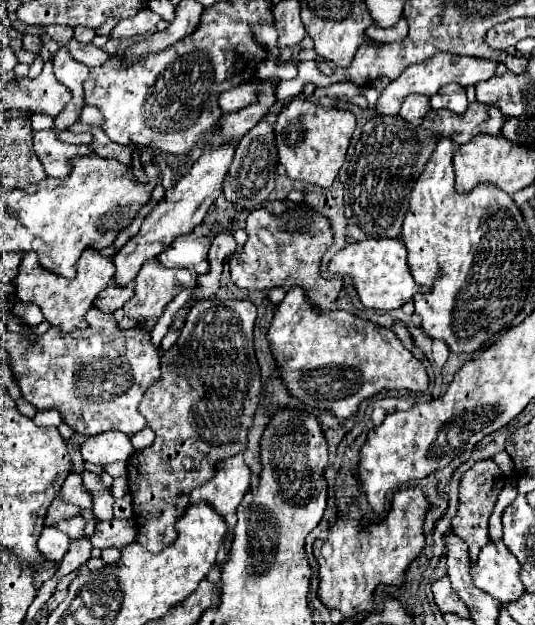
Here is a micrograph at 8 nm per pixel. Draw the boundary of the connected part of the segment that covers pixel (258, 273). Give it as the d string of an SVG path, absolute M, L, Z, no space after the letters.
M270 201L260 209L254 209L246 219L248 241L242 251L234 253L228 261L232 281L244 289L270 289L282 285L300 285L306 289L310 301L320 309L330 309L336 301L344 281L342 277L324 279L320 277L322 255L332 247L334 233L328 217L320 215L306 203L294 201Z

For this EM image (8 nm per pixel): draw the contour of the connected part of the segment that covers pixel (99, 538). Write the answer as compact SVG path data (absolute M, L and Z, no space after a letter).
M112 519L112 521L96 523L94 533L88 537L92 547L100 547L100 549L106 549L106 547L122 549L124 545L132 543L134 539L136 539L136 523L134 523L134 519L130 519L130 521Z

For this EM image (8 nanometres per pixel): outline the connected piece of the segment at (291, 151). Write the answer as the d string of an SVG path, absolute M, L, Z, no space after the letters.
M292 99L280 113L274 125L278 159L286 167L288 177L302 179L312 185L330 187L346 161L350 137L354 133L356 119L344 109L324 109L312 101Z

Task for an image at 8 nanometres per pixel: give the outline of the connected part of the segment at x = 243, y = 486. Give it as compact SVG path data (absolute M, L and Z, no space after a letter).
M234 455L230 459L220 461L216 465L214 477L192 491L190 503L206 501L224 517L236 511L236 507L240 505L242 497L250 487L250 481L252 473L244 463L244 455Z

